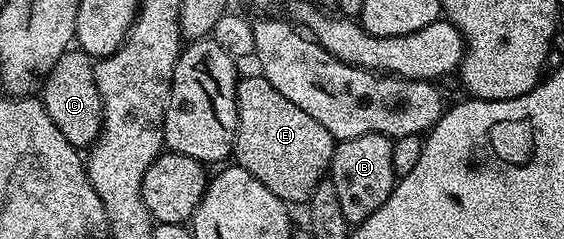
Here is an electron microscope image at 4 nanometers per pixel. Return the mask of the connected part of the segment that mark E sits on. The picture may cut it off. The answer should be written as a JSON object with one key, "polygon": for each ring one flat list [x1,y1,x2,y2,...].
{"polygon":[[261,73,243,74,239,78,238,132,234,142,233,162,248,173,252,173,256,181,272,189,272,193,276,193,276,197,280,197,283,203,305,204,309,200,310,194,314,192,320,180,327,178,335,146,336,140,324,125,320,125,319,121,308,116,299,106,292,104,288,97,278,93]]}

